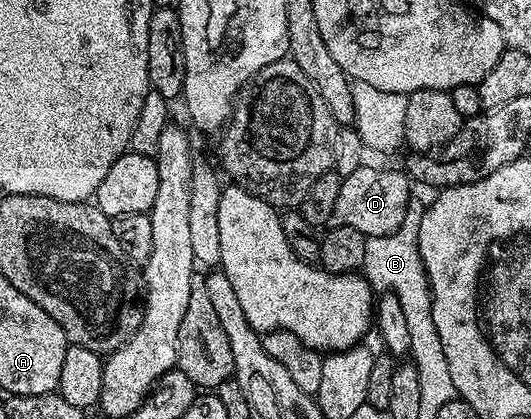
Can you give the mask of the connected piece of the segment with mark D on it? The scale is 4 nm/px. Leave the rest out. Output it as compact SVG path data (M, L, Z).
M371 163L360 165L354 175L345 177L340 182L338 199L332 212L335 224L354 227L367 238L390 235L408 214L408 185L410 186L409 175L400 169L379 169Z

